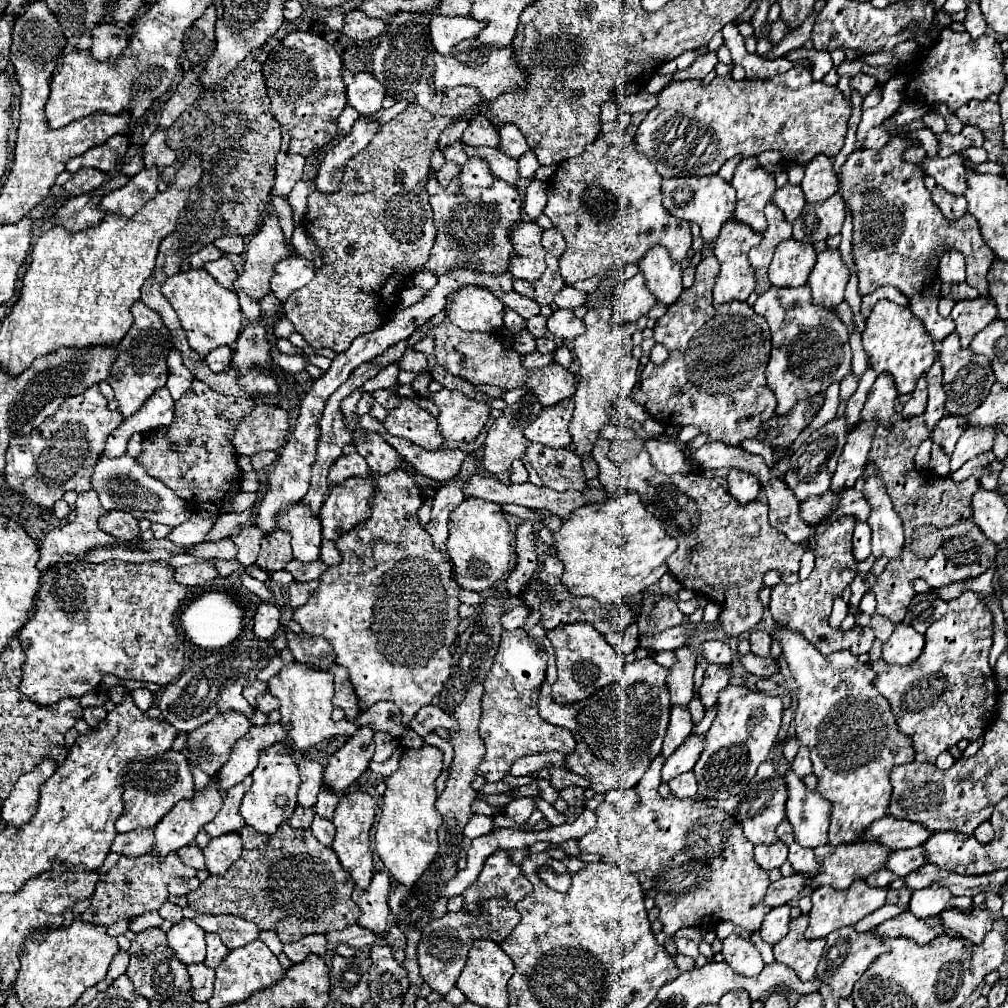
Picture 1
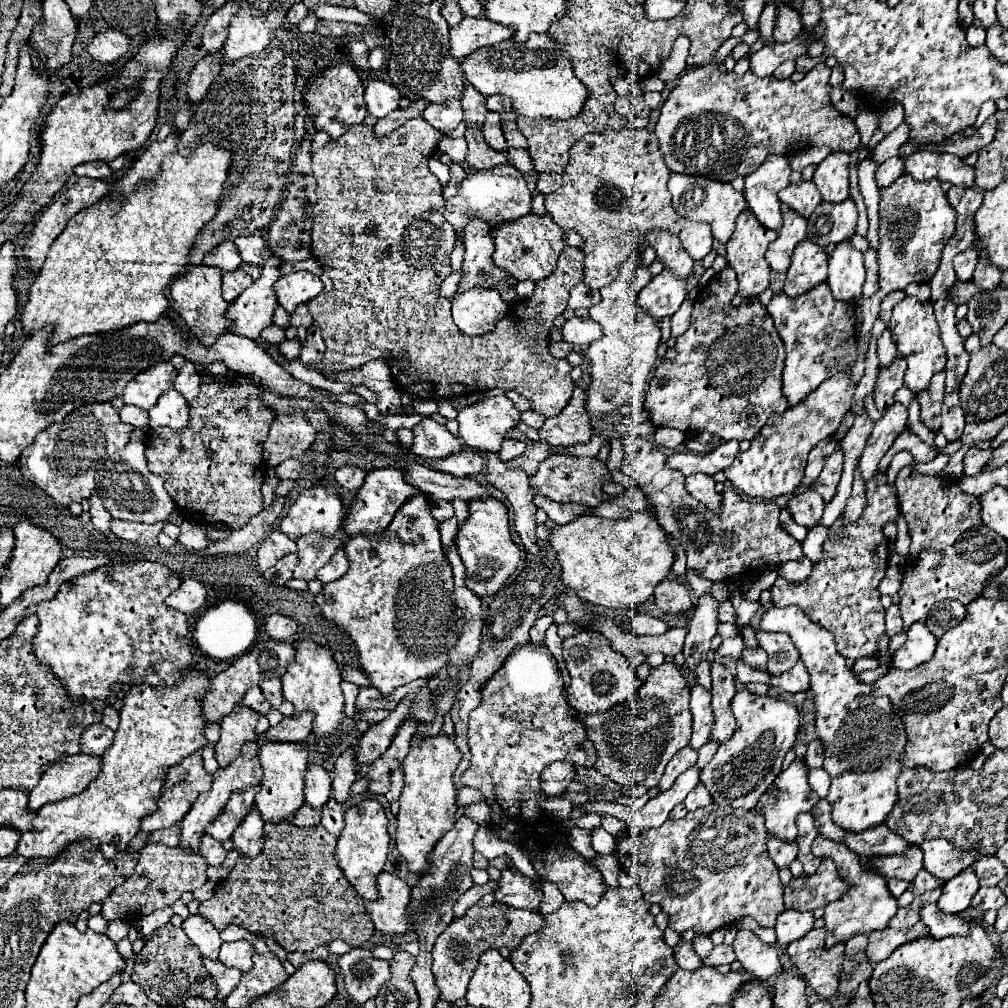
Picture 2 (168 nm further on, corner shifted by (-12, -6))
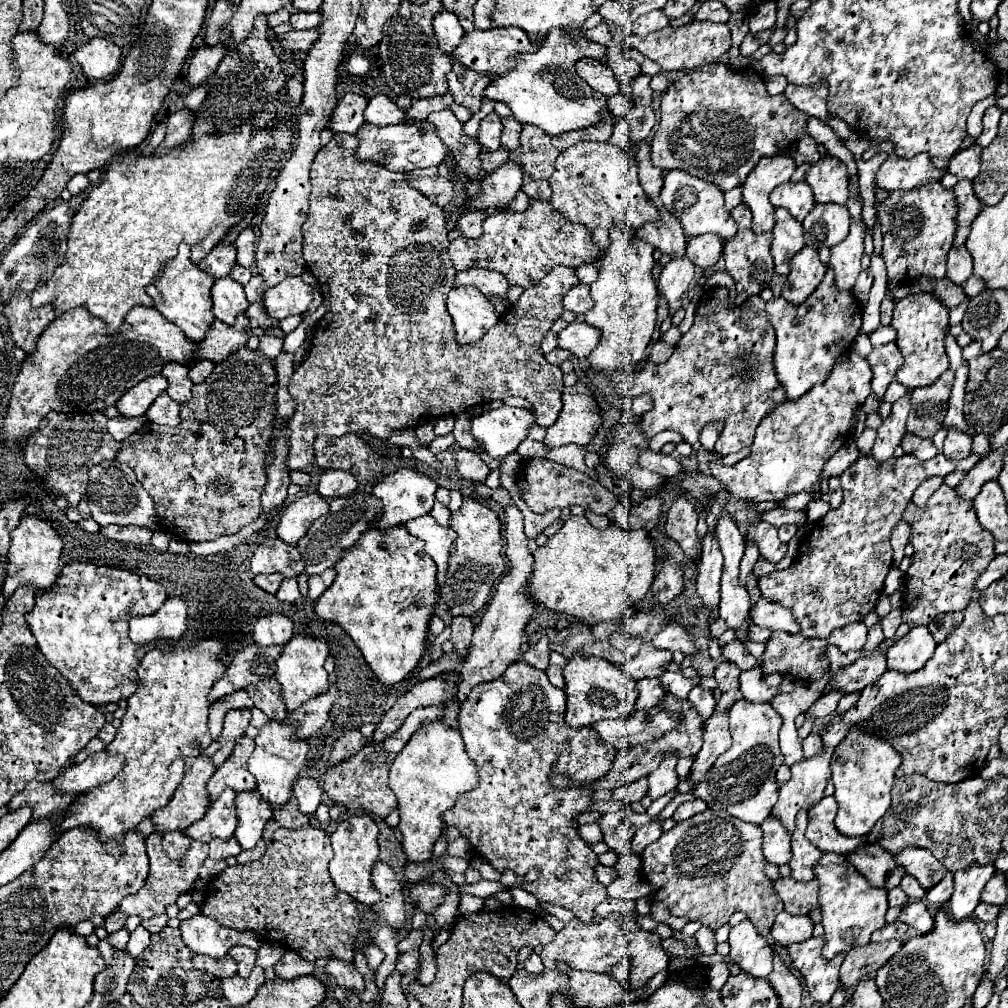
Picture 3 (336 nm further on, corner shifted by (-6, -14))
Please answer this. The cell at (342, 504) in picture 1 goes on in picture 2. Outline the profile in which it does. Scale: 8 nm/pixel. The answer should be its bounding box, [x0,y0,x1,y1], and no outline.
[344,468,420,536]

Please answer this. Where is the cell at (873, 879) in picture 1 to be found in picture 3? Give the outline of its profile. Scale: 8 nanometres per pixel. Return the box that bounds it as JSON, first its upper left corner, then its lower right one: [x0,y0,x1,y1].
[888,886,908,906]

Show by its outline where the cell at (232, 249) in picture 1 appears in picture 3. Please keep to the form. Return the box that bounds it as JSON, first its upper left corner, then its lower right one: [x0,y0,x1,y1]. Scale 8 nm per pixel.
[234,228,256,268]

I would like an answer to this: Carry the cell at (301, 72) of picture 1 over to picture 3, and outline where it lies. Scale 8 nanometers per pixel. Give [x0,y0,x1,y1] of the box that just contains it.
[328,94,366,134]

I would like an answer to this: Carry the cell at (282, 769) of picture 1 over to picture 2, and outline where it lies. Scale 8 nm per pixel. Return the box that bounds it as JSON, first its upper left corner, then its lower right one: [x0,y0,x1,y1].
[256,742,308,822]

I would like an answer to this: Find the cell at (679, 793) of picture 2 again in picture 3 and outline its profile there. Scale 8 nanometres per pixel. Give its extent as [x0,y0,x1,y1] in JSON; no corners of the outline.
[632,820,662,854]

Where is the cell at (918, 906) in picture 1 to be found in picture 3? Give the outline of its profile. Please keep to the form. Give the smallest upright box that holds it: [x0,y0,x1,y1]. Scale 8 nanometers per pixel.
[948,864,996,920]

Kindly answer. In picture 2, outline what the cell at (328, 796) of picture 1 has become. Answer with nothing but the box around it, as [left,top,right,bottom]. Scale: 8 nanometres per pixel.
[332,748,356,804]

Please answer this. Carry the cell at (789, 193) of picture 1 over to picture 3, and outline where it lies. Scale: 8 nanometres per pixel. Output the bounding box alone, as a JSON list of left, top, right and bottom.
[770,182,814,220]

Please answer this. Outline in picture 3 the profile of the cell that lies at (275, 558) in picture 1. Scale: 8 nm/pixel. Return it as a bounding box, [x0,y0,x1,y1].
[254,572,284,594]

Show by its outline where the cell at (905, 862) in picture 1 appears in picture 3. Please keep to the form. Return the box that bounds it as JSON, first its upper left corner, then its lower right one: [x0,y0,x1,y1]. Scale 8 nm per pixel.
[846,844,906,890]

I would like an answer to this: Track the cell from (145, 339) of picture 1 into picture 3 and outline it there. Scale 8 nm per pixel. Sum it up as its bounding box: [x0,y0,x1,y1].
[116,374,168,418]

